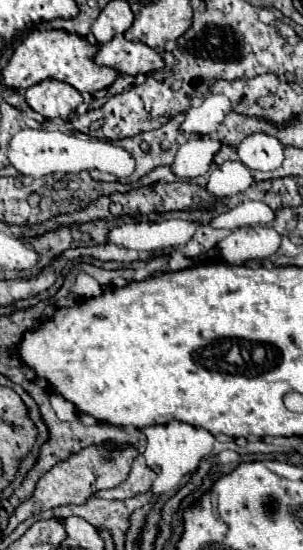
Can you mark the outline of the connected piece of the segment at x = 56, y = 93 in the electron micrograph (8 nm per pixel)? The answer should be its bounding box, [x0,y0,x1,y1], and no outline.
[26,79,82,119]

